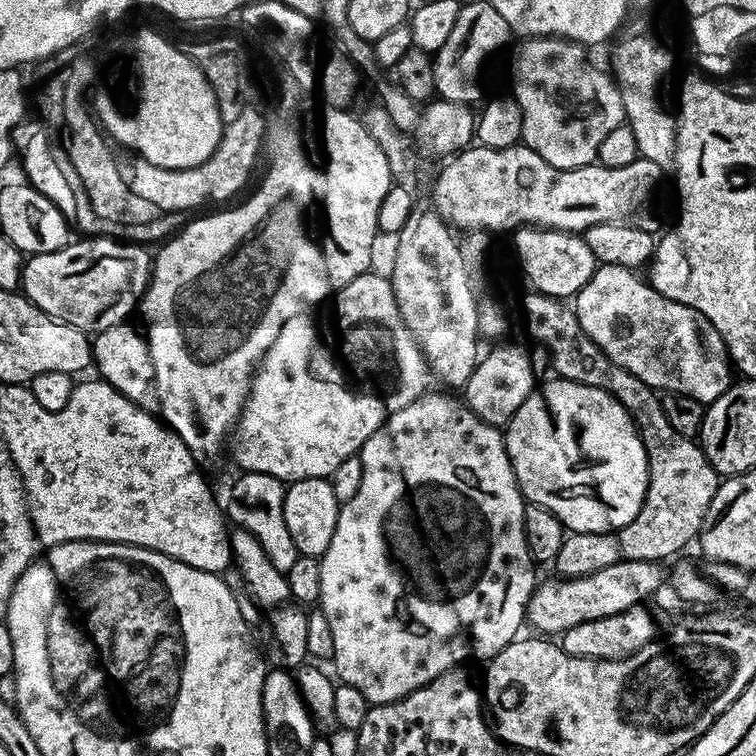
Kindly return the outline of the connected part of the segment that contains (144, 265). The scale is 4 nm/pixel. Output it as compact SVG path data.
M106 238L70 242L62 250L31 255L24 265L22 290L32 304L44 313L65 321L89 334L104 332L110 326L125 323L137 311L152 281L153 257L142 248Z

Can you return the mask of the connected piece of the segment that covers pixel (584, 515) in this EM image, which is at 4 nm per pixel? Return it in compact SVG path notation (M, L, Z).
M552 378L548 385L538 386L518 406L503 429L506 454L512 463L520 492L528 504L545 508L563 524L569 533L615 532L634 522L648 489L648 455L640 441L636 423L606 390L582 382Z

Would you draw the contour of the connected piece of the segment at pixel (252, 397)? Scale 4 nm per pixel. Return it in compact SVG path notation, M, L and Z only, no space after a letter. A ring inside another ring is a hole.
M369 270L363 276L356 276L345 288L339 289L331 297L327 307L320 310L325 310L325 312L317 311L316 317L312 317L311 311L303 312L301 316L290 318L290 322L286 322L286 326L282 326L278 338L274 338L274 346L270 346L270 350L266 350L266 354L260 360L252 378L252 390L248 393L248 400L244 403L244 409L240 411L240 419L236 421L235 429L230 436L230 452L232 448L232 460L237 464L237 469L270 474L285 482L318 478L319 476L331 477L332 472L338 470L341 462L346 462L346 458L359 453L362 445L379 430L390 414L402 410L402 406L410 406L410 402L414 402L424 395L429 387L428 378L430 379L430 369L425 355L420 351L415 337L412 336L411 330L403 321L398 302L395 300L391 279L387 275L375 276L374 272Z

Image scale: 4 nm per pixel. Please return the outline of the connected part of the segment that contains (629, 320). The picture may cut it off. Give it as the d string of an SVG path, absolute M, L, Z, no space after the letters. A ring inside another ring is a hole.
M600 264L596 272L592 275L590 282L586 286L582 286L582 290L576 293L574 297L574 311L580 320L580 328L589 336L592 341L599 346L607 356L614 362L618 362L618 366L622 366L626 370L630 370L630 374L634 374L634 378L642 378L642 382L646 382L646 386L659 390L664 394L675 394L678 396L689 396L694 398L705 406L713 404L722 393L728 389L734 382L734 368L728 359L728 348L724 345L723 338L718 334L718 330L711 322L703 316L698 310L694 310L690 306L686 306L682 302L674 302L670 298L666 298L662 294L658 294L658 290L654 290L651 283L647 279L644 280L631 268L623 266L614 266L613 264Z

